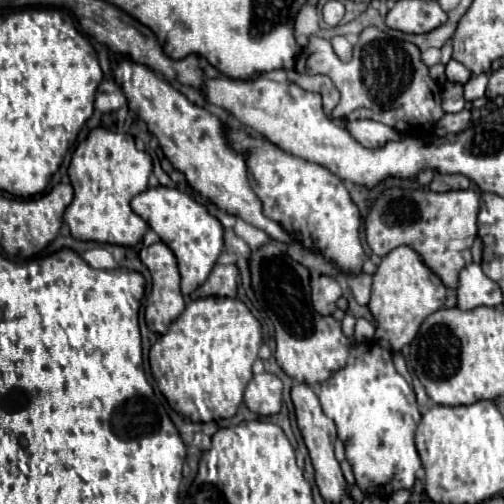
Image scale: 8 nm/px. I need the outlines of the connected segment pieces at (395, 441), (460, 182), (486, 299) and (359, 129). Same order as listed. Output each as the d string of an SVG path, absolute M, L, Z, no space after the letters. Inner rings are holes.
M369 341L353 345L349 361L331 379L317 387L323 413L337 425L337 435L345 443L347 461L353 467L355 483L365 495L391 497L399 489L411 491L421 459L413 437L421 421L413 387L395 371L391 351Z
M435 173L429 189L431 191L457 191L457 189L469 189L471 181L463 175L443 175Z
M469 263L459 273L459 287L457 287L457 307L459 309L475 309L481 305L497 307L503 303L501 287L487 279L481 271L481 265Z
M357 119L357 121L347 121L347 131L353 135L353 139L357 139L363 147L383 147L387 141L399 139L397 131L393 131L391 127L371 121L371 119Z

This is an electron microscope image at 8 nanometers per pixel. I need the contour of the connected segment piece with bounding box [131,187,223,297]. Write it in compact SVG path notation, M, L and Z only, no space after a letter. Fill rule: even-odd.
M171 187L147 189L131 201L131 207L175 253L179 263L179 273L181 273L181 291L185 297L189 297L199 285L205 283L207 275L211 273L213 265L217 263L223 251L221 223L213 215L209 215L209 211L201 203Z

